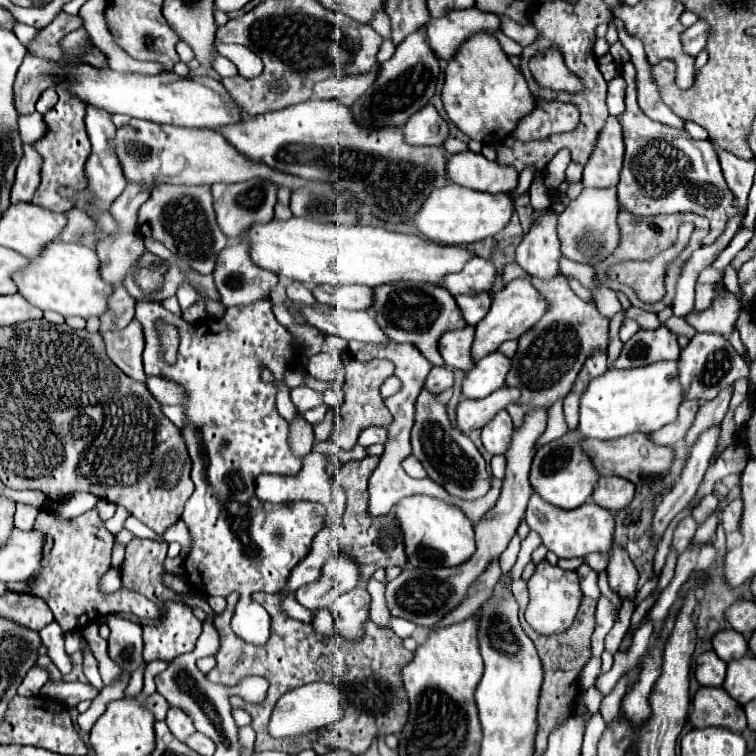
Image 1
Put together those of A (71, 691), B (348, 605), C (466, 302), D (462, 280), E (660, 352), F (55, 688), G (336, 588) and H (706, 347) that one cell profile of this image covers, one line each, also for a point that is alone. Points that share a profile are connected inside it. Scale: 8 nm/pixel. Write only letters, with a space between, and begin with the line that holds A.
A F
B
C
D
E
G
H

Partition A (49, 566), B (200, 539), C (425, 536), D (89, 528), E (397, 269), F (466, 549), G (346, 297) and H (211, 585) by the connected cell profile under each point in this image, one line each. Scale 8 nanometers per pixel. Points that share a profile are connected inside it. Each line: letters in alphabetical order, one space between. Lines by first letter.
A D
B H
C F
E
G

